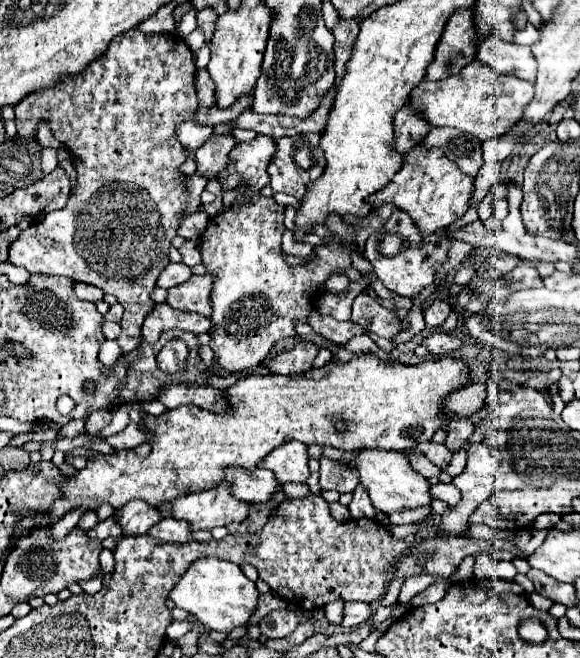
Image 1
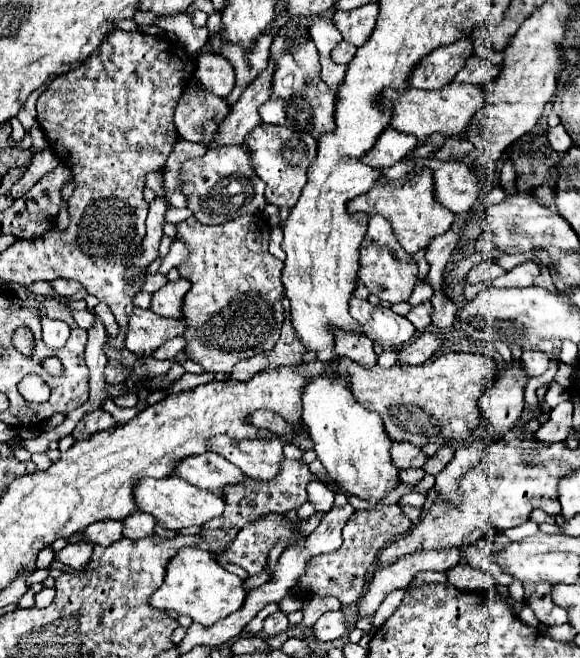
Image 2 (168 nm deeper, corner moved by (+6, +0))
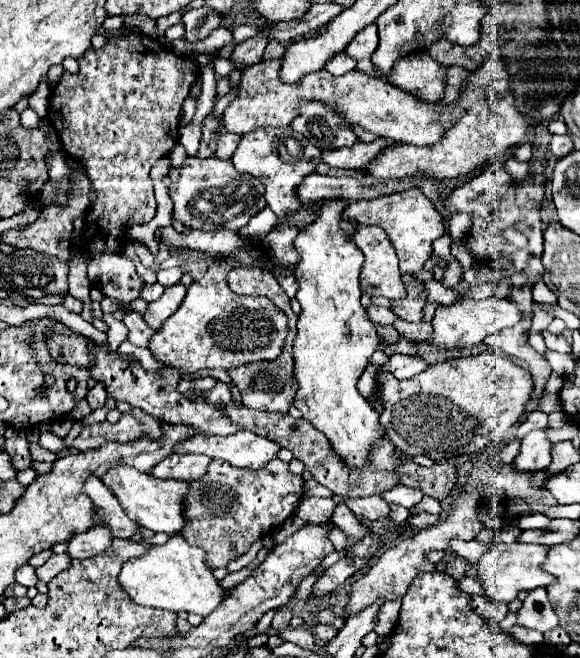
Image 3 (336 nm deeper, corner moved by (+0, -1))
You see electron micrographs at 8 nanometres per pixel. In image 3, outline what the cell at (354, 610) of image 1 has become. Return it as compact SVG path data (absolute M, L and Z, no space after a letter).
M316 624L316 626L314 626L314 634L316 634L322 642L330 642L330 640L338 634L338 630L336 630L334 626L328 626L328 624Z

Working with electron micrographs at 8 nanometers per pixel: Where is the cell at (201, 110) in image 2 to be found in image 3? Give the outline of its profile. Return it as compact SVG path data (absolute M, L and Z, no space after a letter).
M208 114L202 122L202 140L200 140L200 150L196 156L232 158L236 146L240 144L240 138L242 138L240 134L234 134L224 128L224 120L216 118L214 114Z

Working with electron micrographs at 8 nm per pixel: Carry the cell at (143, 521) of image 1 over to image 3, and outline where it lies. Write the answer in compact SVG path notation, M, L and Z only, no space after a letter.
M96 526L80 536L74 536L70 542L68 542L68 554L72 558L78 558L78 560L84 560L88 556L96 556L104 550L108 550L112 546L112 530L108 530L106 526Z

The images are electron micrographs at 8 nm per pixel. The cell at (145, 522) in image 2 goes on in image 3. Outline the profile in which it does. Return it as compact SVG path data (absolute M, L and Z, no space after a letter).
M90 476L84 486L84 492L94 500L94 504L98 506L98 514L102 516L104 524L112 528L116 538L130 538L134 534L140 534L142 526L124 512L116 496L108 490L108 486L102 480Z

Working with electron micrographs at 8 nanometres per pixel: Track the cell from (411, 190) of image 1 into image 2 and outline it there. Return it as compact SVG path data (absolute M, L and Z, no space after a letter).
M422 169L406 185L402 185L402 187L390 187L390 185L372 187L368 193L352 199L346 207L350 213L382 215L392 225L394 235L396 235L398 243L402 245L402 249L406 249L406 253L414 255L416 251L426 249L434 237L444 235L450 229L450 225L454 223L454 213L448 211L446 207L442 207L434 199L434 187L432 185L434 185L432 173L428 169Z

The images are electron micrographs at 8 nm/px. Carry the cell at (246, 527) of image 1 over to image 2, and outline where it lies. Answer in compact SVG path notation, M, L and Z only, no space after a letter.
M284 459L282 471L274 479L260 481L260 479L246 477L246 483L238 483L238 487L226 487L226 491L222 493L222 499L226 499L226 511L218 519L212 519L210 523L202 525L202 531L198 533L202 537L202 543L198 543L198 547L208 551L216 559L218 549L228 547L234 541L234 535L238 535L238 531L246 523L252 523L254 519L258 519L266 513L286 513L292 509L300 509L300 501L306 501L306 497L308 497L306 485L310 479L314 479L314 477L308 471L308 465L302 465L300 461Z

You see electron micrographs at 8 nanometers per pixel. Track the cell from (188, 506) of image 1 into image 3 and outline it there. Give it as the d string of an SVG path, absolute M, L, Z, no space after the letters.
M120 466L104 474L102 482L114 492L114 496L120 500L128 516L140 520L140 524L152 532L178 534L188 522L184 510L186 510L186 496L190 492L190 484L184 480L160 480L146 472L138 472L136 468Z

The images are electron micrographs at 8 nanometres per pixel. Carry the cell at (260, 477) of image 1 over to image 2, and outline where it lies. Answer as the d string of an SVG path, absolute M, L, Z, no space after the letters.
M210 451L206 455L190 455L188 459L178 461L178 465L174 467L174 475L216 495L222 495L226 485L234 485L244 479L238 467L222 459L222 455Z

